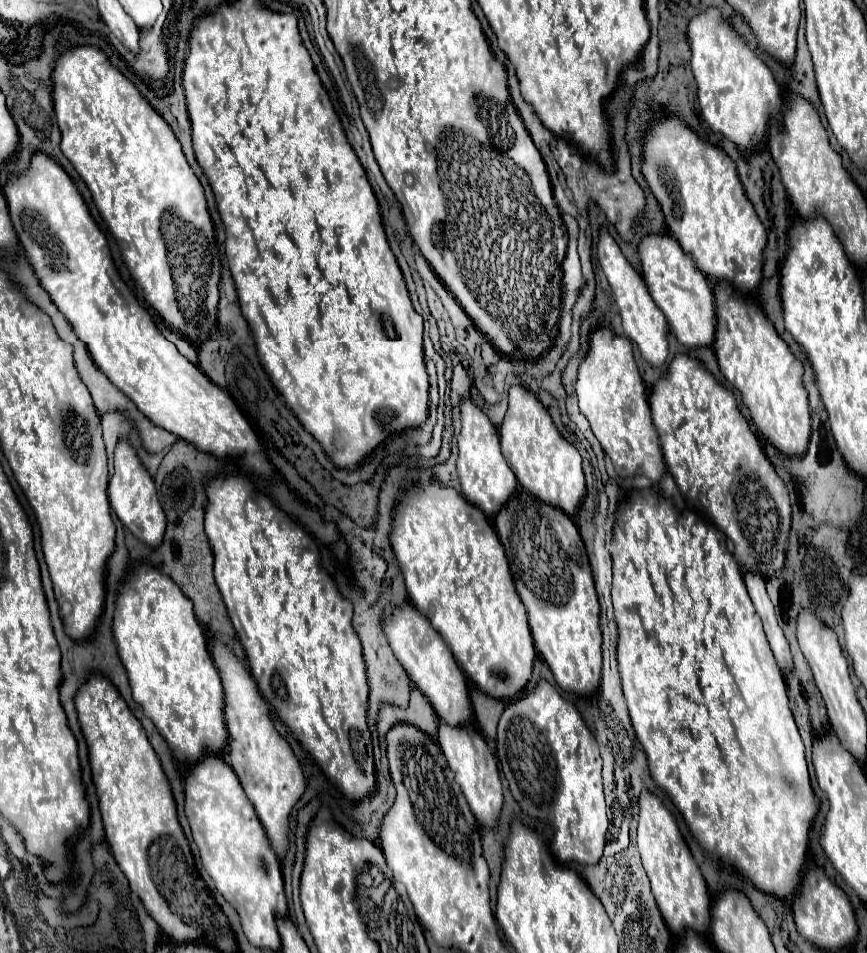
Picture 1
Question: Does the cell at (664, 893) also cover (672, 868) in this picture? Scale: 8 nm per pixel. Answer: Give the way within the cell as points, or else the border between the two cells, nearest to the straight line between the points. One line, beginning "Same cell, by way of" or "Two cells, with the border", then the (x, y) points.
Same cell, by way of (680, 892)

